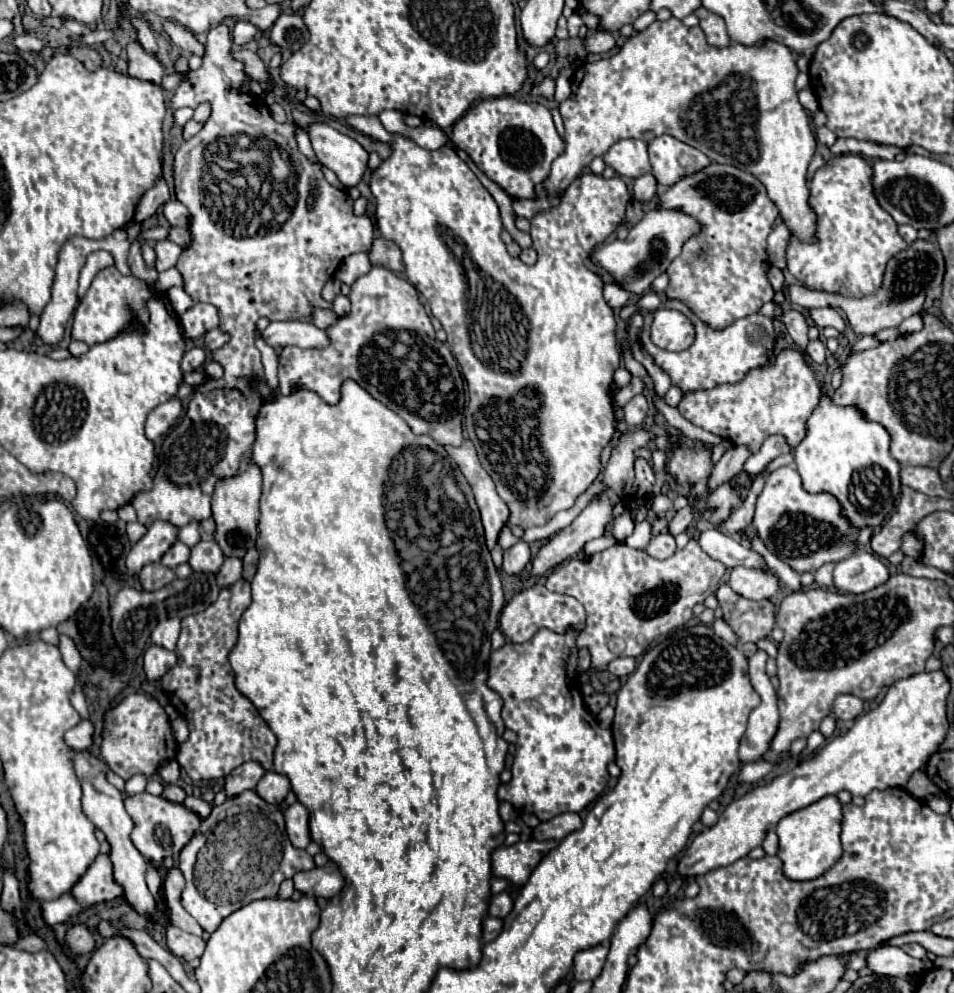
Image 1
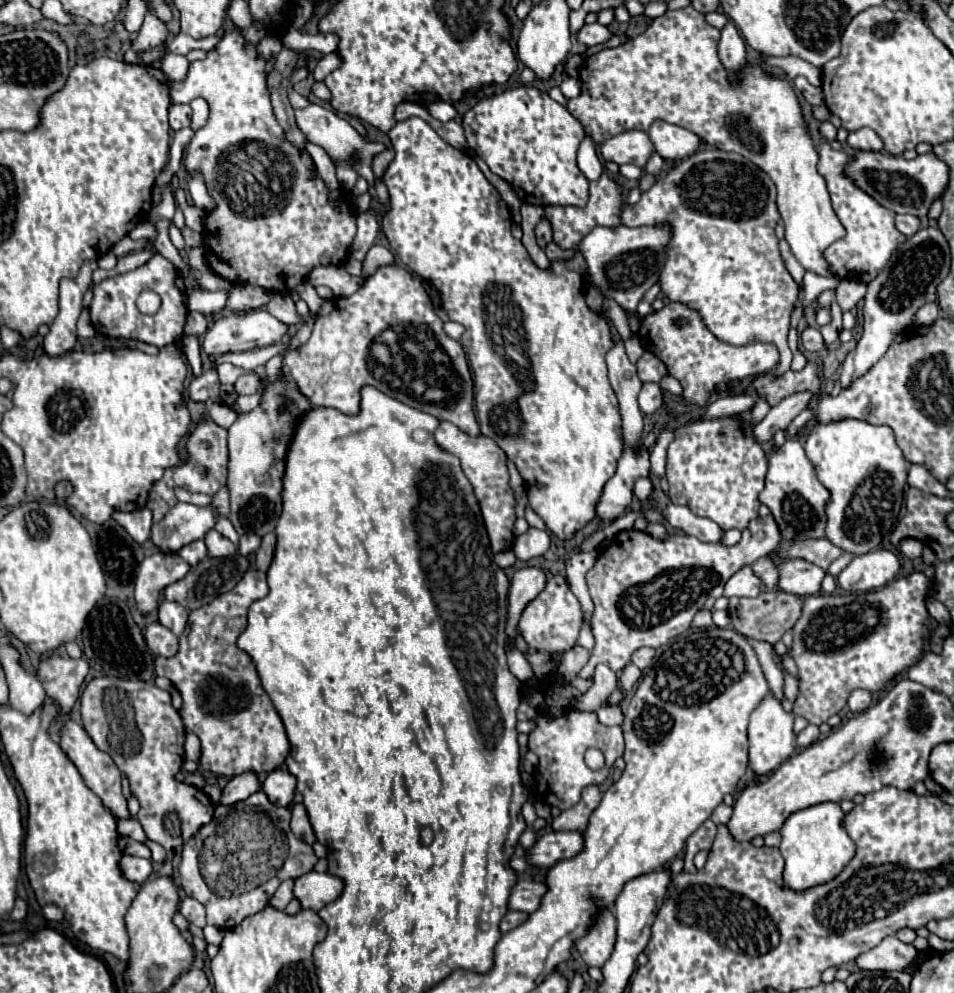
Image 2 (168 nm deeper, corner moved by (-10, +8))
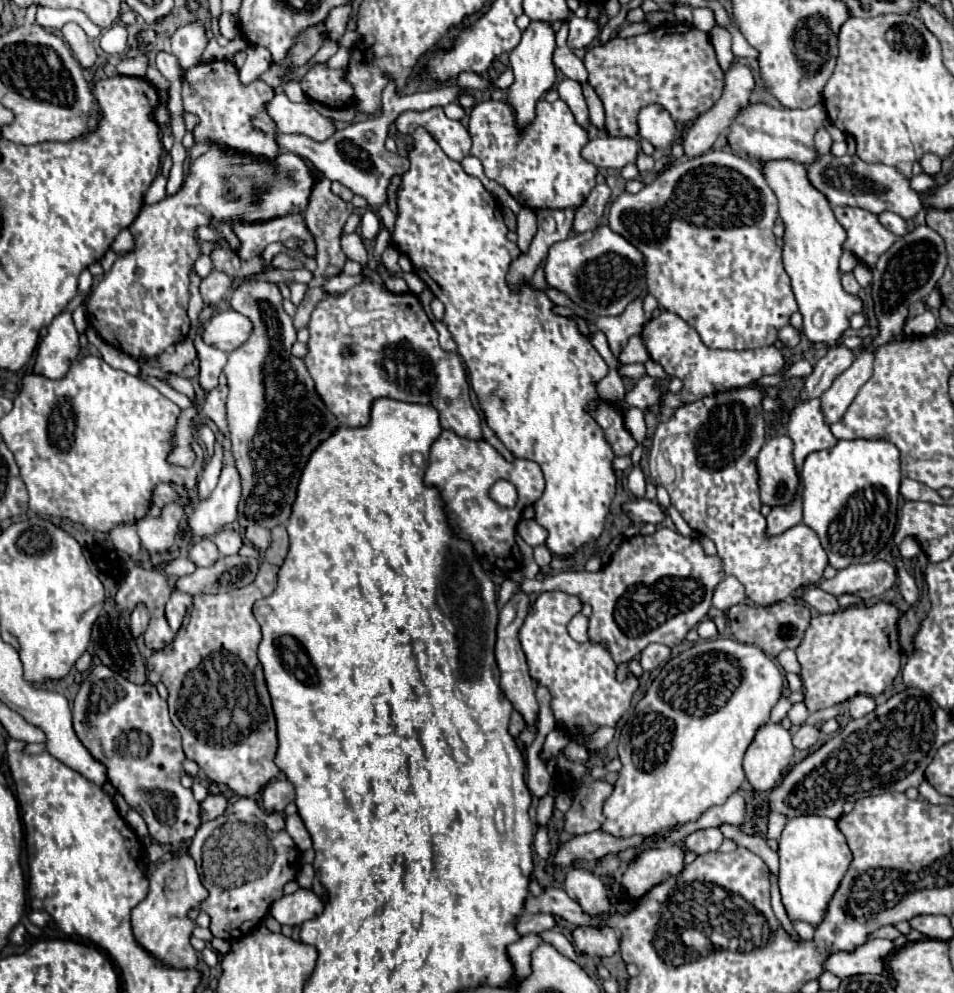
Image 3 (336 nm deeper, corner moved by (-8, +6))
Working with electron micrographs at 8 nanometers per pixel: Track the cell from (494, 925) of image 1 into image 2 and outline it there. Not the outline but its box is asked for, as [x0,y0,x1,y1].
[501,911,529,933]

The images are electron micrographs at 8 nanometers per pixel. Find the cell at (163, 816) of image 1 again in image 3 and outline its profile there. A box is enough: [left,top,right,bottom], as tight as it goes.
[73,665,201,845]

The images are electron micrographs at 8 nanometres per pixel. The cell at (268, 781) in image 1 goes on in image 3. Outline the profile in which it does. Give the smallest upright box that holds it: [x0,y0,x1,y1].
[261,781,295,813]

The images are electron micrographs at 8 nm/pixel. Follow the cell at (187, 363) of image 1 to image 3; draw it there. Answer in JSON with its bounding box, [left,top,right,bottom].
[203,309,253,353]

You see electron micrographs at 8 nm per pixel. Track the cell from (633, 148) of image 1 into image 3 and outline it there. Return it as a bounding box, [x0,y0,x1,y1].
[583,137,641,169]

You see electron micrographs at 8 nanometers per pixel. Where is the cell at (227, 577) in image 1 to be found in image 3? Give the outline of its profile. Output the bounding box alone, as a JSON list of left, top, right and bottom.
[245,527,271,551]

